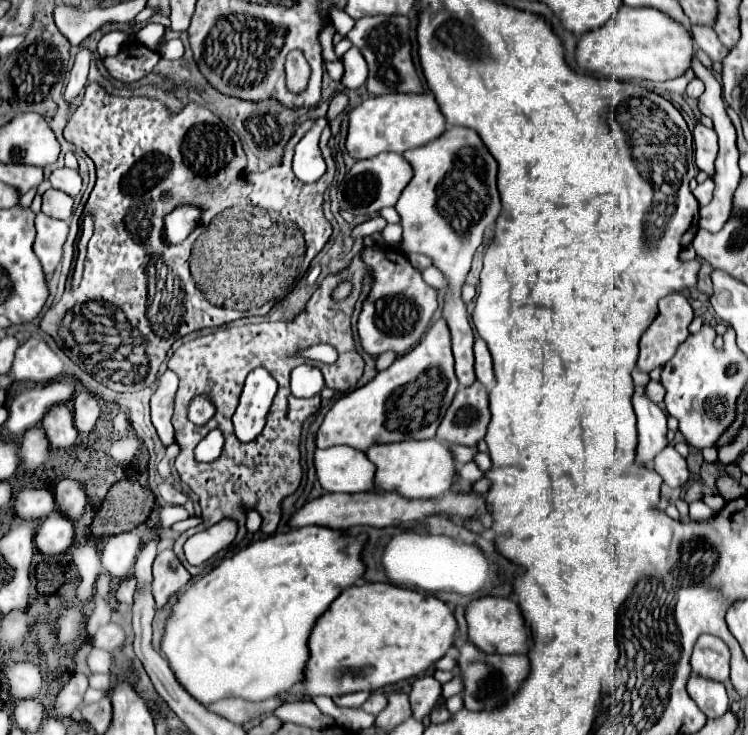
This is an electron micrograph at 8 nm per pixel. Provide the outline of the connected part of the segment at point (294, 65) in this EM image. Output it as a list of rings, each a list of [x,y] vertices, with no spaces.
[[[291,51],[287,55],[285,62],[285,71],[287,71],[287,87],[289,91],[303,91],[309,79],[309,65],[303,57],[301,51]]]

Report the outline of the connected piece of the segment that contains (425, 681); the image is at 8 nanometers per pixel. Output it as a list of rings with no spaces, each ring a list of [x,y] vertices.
[[[427,675],[421,679],[415,679],[411,685],[411,707],[413,707],[413,715],[417,719],[423,719],[427,713],[431,713],[431,709],[435,707],[437,699],[441,695],[441,683]]]

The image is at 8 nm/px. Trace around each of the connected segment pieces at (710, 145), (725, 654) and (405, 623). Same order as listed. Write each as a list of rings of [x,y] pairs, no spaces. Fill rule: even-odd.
[[[701,121],[695,123],[693,127],[693,139],[695,139],[695,163],[701,171],[709,173],[709,177],[713,177],[715,167],[715,155],[717,155],[717,133],[713,133],[713,129],[707,129]]]
[[[701,635],[695,643],[691,657],[693,673],[713,681],[725,681],[729,677],[729,649],[727,645],[713,637]]]
[[[393,583],[353,585],[345,589],[317,619],[309,637],[311,657],[305,671],[307,681],[293,687],[289,695],[297,695],[303,699],[309,699],[309,695],[337,697],[355,691],[375,691],[391,683],[419,677],[427,673],[427,669],[431,669],[449,651],[449,647],[455,645],[455,633],[457,621],[453,617],[453,611],[435,595],[397,587]]]

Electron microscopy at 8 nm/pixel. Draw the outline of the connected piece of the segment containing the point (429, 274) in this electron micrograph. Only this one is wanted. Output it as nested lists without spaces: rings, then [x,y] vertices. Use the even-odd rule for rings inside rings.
[[[429,267],[429,269],[425,269],[423,271],[423,279],[431,285],[431,287],[435,287],[437,291],[445,291],[445,275],[437,269],[437,267]]]

